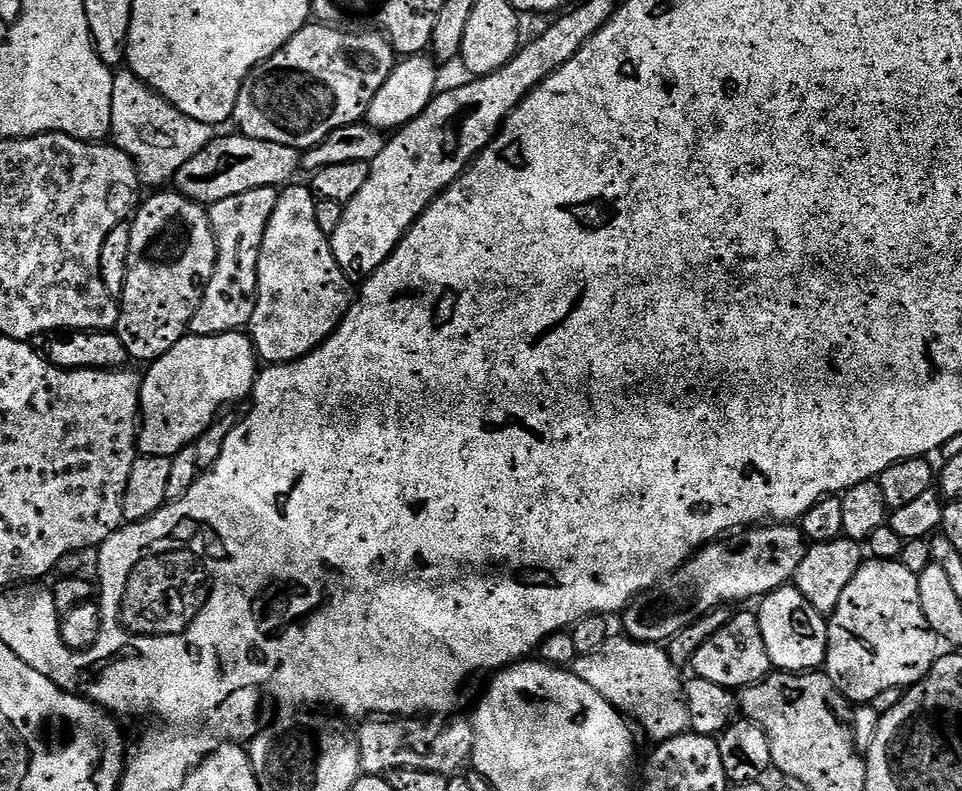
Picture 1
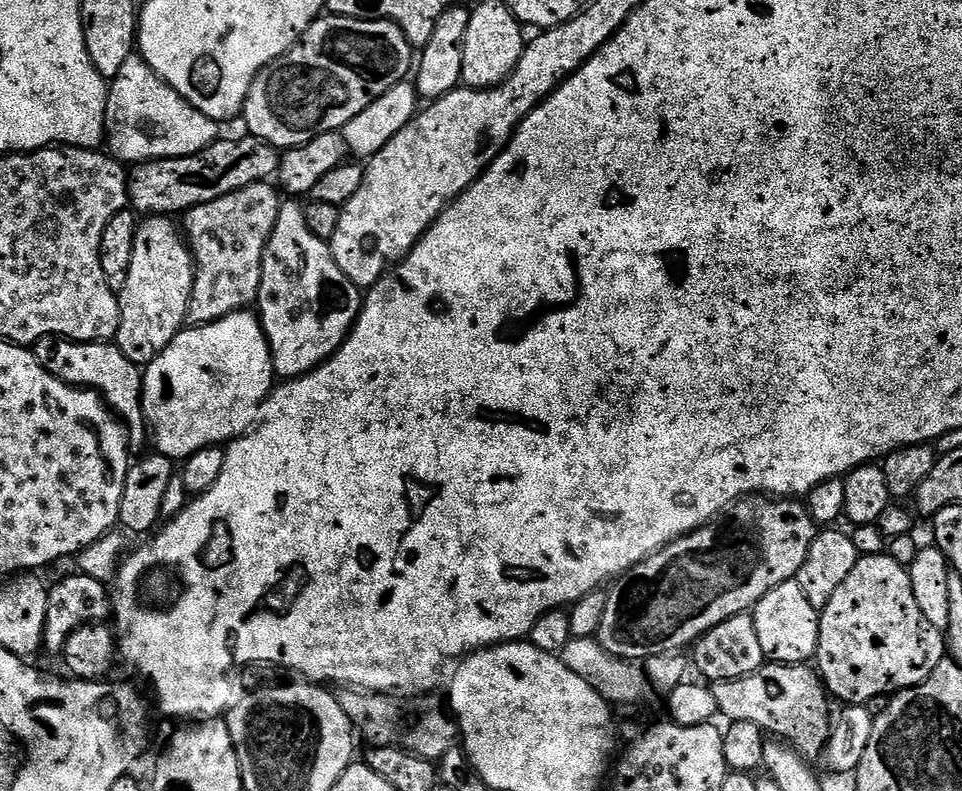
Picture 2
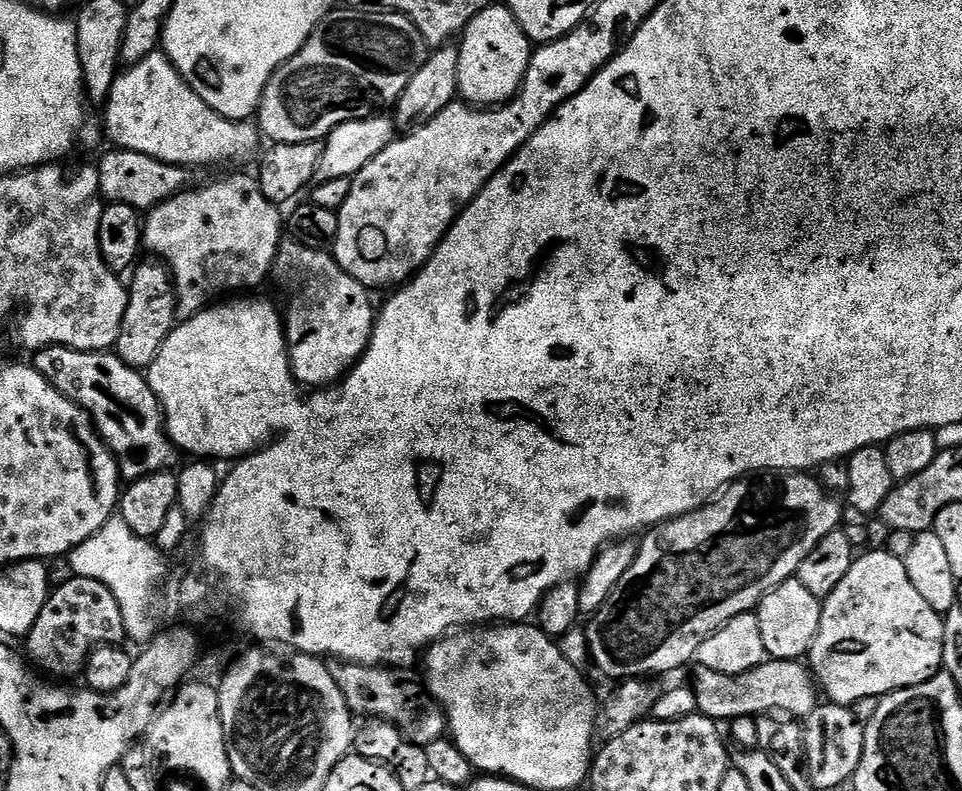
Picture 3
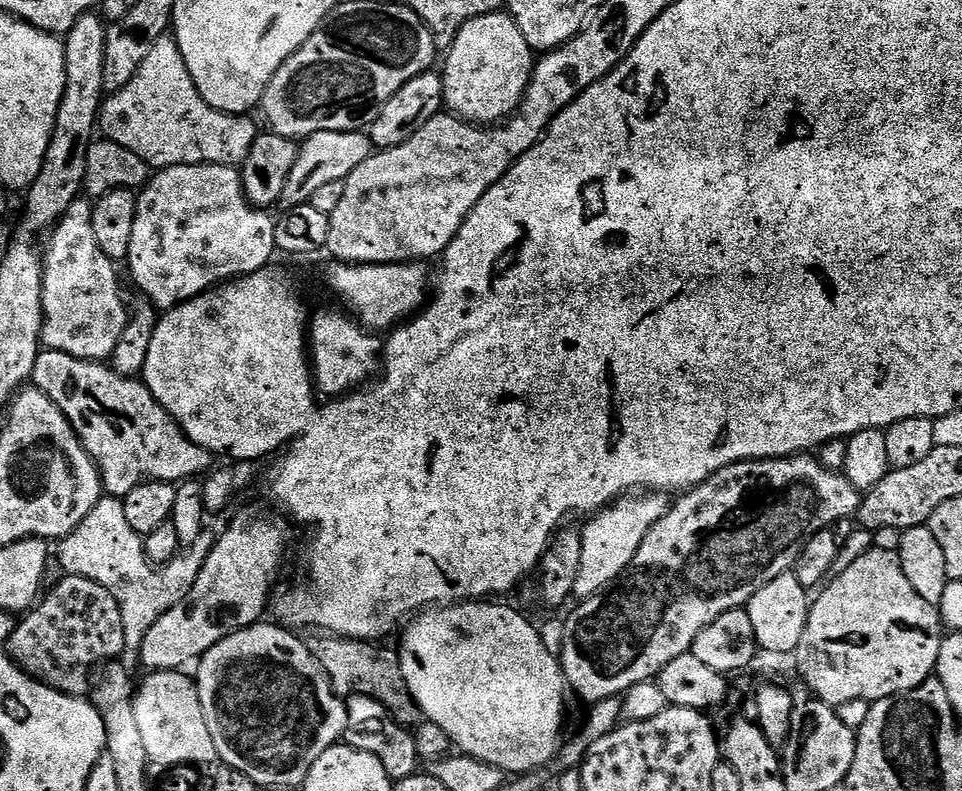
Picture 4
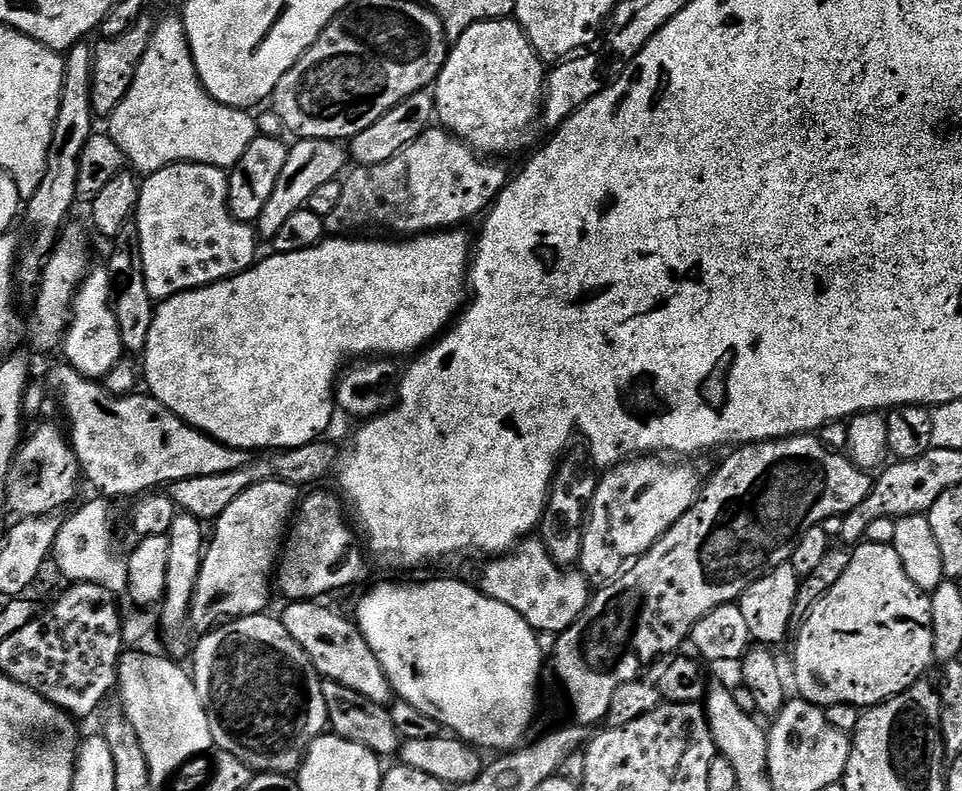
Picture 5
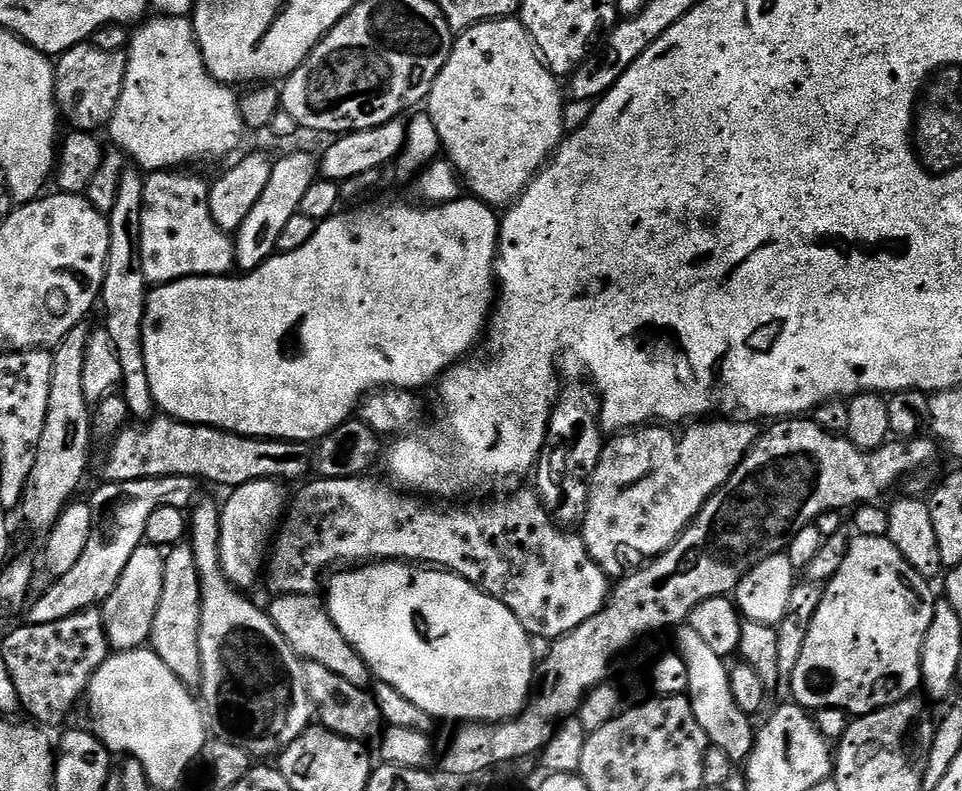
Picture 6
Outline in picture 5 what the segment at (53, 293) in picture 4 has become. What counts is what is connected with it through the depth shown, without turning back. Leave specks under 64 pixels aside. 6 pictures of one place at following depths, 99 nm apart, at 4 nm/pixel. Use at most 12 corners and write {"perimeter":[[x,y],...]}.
{"perimeter":[[89,271],[72,299],[63,359],[87,377],[125,355],[112,277]]}

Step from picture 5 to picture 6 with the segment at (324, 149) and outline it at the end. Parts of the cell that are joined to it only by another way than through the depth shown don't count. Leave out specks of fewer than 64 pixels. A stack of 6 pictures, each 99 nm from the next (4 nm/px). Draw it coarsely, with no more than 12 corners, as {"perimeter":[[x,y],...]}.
{"perimeter":[[294,152],[235,233],[235,267],[253,272],[276,252],[318,179],[318,160]]}

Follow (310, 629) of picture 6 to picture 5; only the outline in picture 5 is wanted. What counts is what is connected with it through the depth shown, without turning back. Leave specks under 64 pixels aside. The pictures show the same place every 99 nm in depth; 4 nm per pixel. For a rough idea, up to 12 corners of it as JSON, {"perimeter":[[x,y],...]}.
{"perimeter":[[323,603],[282,619],[325,681],[387,705],[380,659],[351,619]]}

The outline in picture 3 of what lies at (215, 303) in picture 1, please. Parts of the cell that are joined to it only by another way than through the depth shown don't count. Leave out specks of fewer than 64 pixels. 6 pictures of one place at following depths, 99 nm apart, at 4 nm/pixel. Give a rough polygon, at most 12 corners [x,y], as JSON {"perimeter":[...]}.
{"perimeter":[[255,175],[142,220],[184,318],[269,279],[281,209]]}

